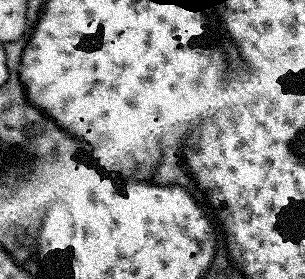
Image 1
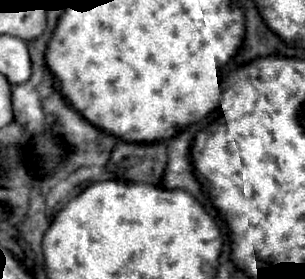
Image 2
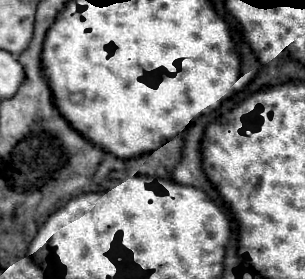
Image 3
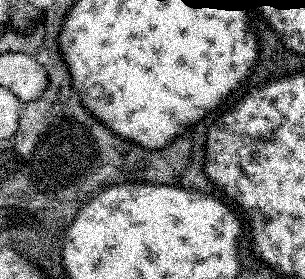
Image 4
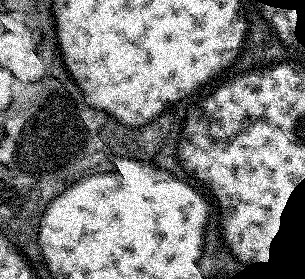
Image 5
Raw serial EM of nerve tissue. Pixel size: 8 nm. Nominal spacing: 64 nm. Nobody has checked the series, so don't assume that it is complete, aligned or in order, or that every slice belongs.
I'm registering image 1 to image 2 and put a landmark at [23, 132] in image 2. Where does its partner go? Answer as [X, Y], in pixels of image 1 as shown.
[1, 137]

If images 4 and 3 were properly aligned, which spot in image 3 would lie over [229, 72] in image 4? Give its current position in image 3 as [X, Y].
[212, 91]

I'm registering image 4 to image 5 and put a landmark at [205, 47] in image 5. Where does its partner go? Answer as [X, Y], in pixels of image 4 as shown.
[220, 62]

